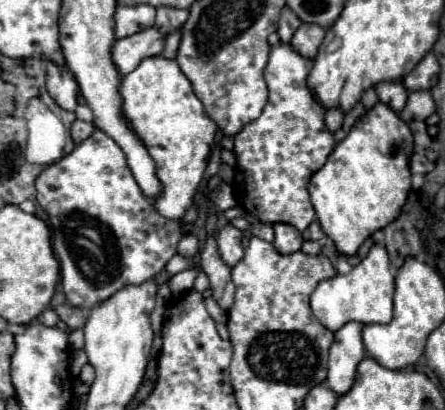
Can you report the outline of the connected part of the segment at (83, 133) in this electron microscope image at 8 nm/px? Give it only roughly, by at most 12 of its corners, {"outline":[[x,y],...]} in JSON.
{"outline":[[76,120],[70,134],[76,144],[86,140],[94,126],[84,120]]}

